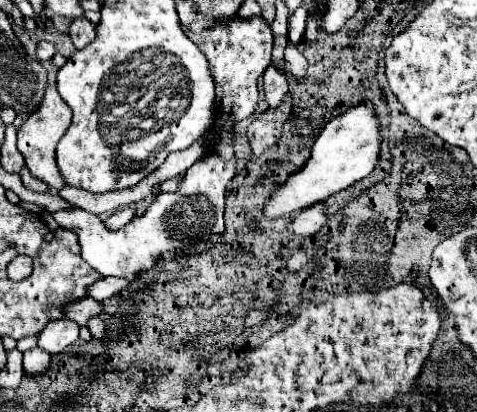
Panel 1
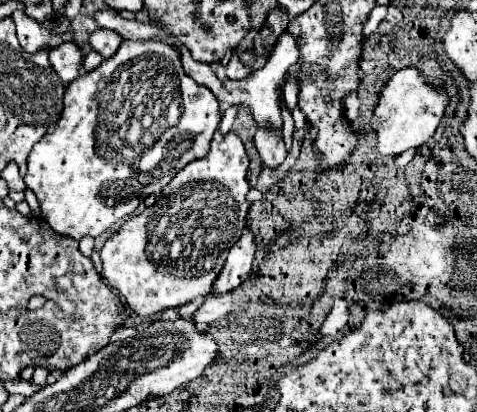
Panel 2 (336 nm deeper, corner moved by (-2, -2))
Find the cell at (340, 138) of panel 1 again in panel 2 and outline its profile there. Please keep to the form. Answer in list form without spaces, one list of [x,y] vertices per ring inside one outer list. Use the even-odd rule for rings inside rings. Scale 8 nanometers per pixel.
[[[414,67],[400,69],[390,81],[384,83],[380,99],[372,117],[372,131],[376,133],[376,153],[382,157],[396,157],[408,149],[422,147],[436,131],[440,117],[448,105],[448,97],[432,89]]]

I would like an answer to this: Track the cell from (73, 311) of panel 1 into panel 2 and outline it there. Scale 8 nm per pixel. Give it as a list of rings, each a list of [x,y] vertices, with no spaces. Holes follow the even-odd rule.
[[[231,293],[222,295],[212,295],[206,297],[206,301],[200,305],[200,309],[190,317],[196,321],[196,325],[209,325],[214,321],[224,318],[231,312],[232,298]]]

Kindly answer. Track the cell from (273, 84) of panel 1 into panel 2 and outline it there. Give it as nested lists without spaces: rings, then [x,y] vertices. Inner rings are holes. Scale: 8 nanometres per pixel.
[[[272,127],[258,129],[254,135],[254,145],[258,149],[262,163],[268,167],[278,167],[286,159],[282,129],[276,129],[276,133],[272,133]]]

